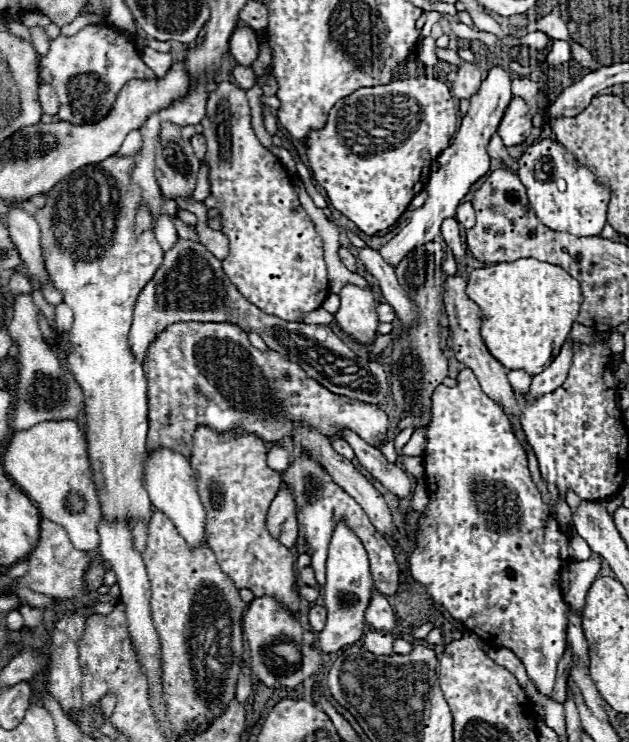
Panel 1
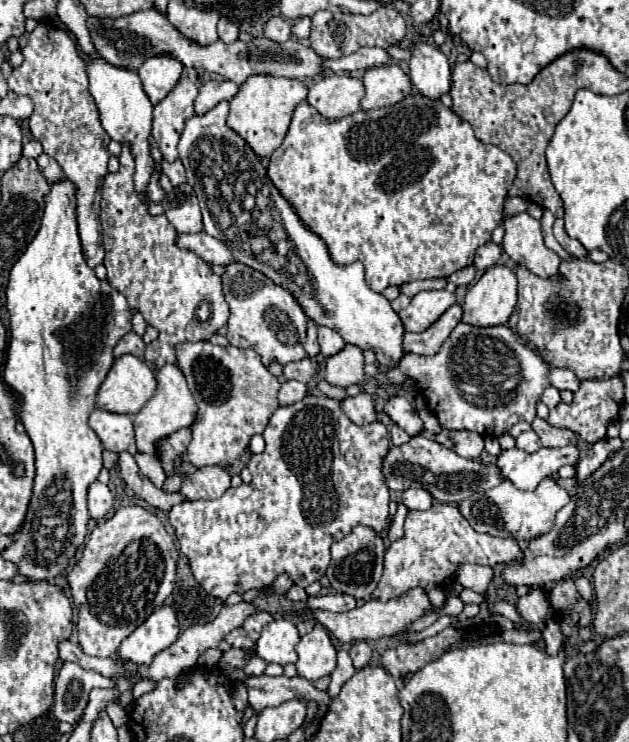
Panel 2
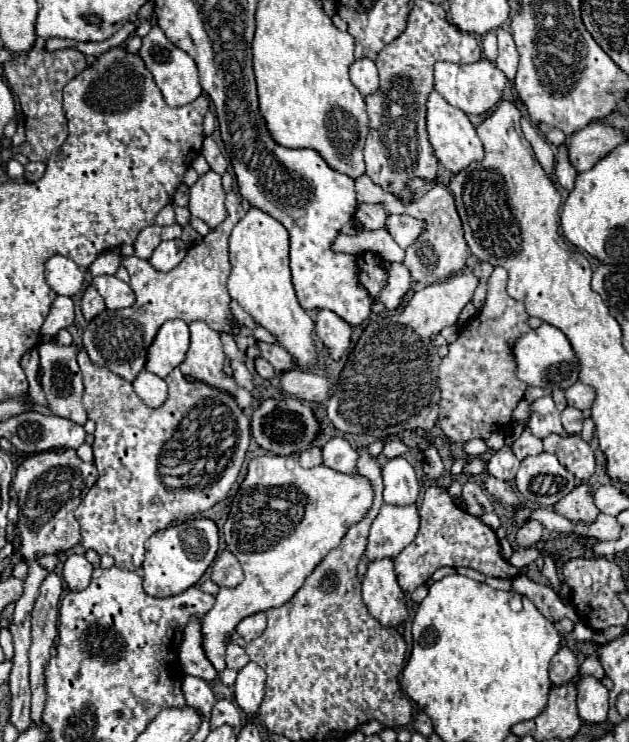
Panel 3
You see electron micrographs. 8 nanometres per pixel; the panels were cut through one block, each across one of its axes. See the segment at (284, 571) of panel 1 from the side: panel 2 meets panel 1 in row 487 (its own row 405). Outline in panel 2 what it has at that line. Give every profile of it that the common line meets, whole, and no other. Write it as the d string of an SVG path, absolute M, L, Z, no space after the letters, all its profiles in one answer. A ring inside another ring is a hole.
M182 342L176 348L176 360L178 368L188 380L188 388L196 398L198 404L198 416L192 428L192 442L186 452L186 460L194 464L196 468L202 466L232 466L234 460L240 458L240 454L246 450L250 438L254 434L262 434L270 416L280 408L278 404L278 388L280 382L268 372L268 368L260 362L260 356L254 350L242 350L236 346L212 346L212 342Z

